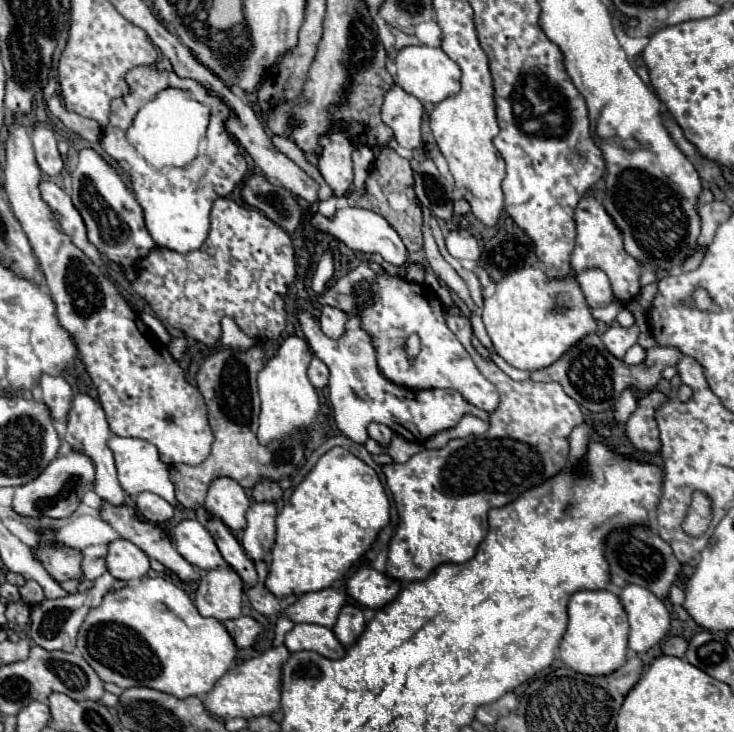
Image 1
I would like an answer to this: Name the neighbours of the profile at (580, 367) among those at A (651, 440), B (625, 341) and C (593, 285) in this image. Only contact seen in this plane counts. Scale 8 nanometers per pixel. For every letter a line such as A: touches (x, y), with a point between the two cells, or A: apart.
A: touches (646, 393)
B: touches (607, 349)
C: apart

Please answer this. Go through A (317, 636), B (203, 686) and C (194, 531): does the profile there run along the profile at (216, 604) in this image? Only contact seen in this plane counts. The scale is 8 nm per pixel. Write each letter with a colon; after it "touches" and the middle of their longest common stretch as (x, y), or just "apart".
A: apart
B: touches (202, 615)
C: touches (216, 568)

